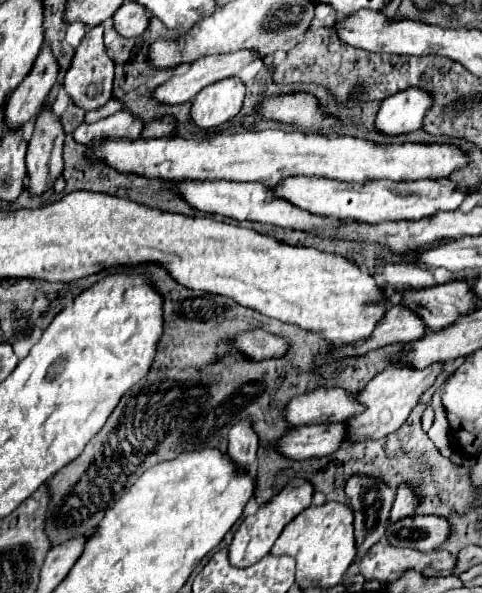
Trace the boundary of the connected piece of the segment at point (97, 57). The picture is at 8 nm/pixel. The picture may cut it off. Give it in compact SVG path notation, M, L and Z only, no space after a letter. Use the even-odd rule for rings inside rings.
M103 24L91 28L87 32L87 36L83 38L81 46L75 50L73 62L65 74L65 82L63 88L65 92L71 96L71 100L83 108L83 110L97 110L101 106L105 106L111 100L111 88L113 88L113 70L115 64L107 54L107 48L103 44Z

